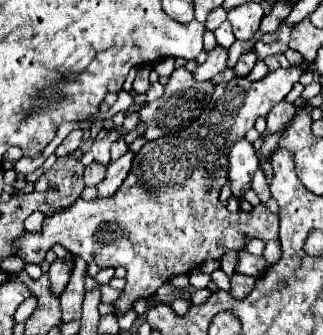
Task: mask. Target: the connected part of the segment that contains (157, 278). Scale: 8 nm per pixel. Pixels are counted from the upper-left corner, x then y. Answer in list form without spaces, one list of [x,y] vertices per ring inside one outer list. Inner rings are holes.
[[[302,68],[276,70],[268,72],[258,82],[250,82],[246,78],[232,78],[214,86],[208,108],[204,108],[204,112],[188,128],[170,136],[162,136],[158,140],[150,140],[136,154],[128,178],[114,196],[90,202],[78,200],[74,206],[46,218],[44,230],[40,234],[26,232],[16,242],[16,256],[20,256],[28,264],[42,264],[46,252],[54,244],[60,244],[76,258],[82,258],[84,262],[94,262],[100,268],[124,266],[128,270],[126,288],[122,290],[122,296],[114,302],[116,314],[122,314],[132,308],[134,300],[156,294],[156,290],[164,282],[178,274],[190,274],[204,260],[218,260],[228,250],[240,250],[250,238],[260,238],[264,242],[278,238],[278,214],[270,212],[262,204],[256,206],[252,212],[228,212],[226,206],[220,204],[218,194],[228,178],[228,152],[232,144],[236,144],[236,140],[242,140],[246,132],[254,128],[260,116],[266,116],[278,102],[286,98],[286,94],[298,82],[302,72]]]

